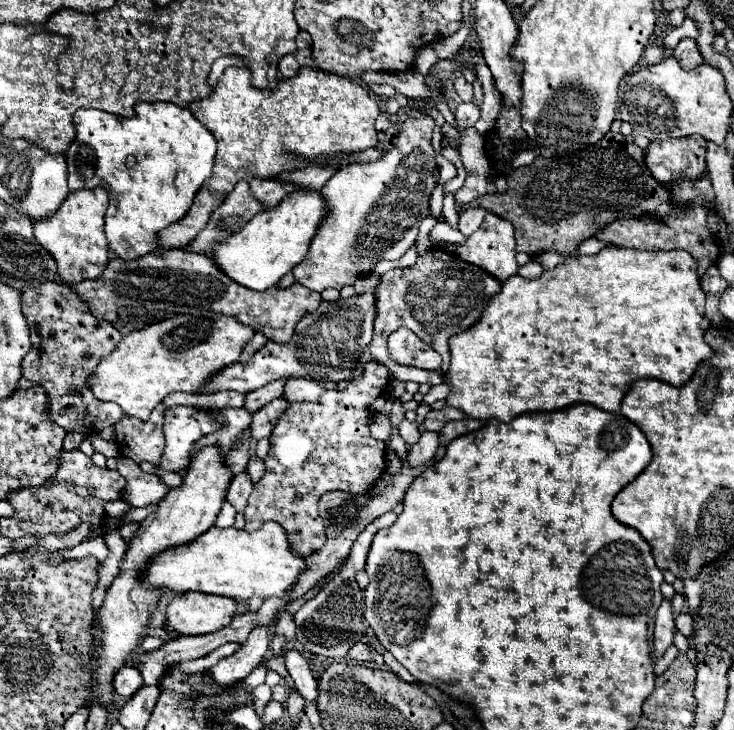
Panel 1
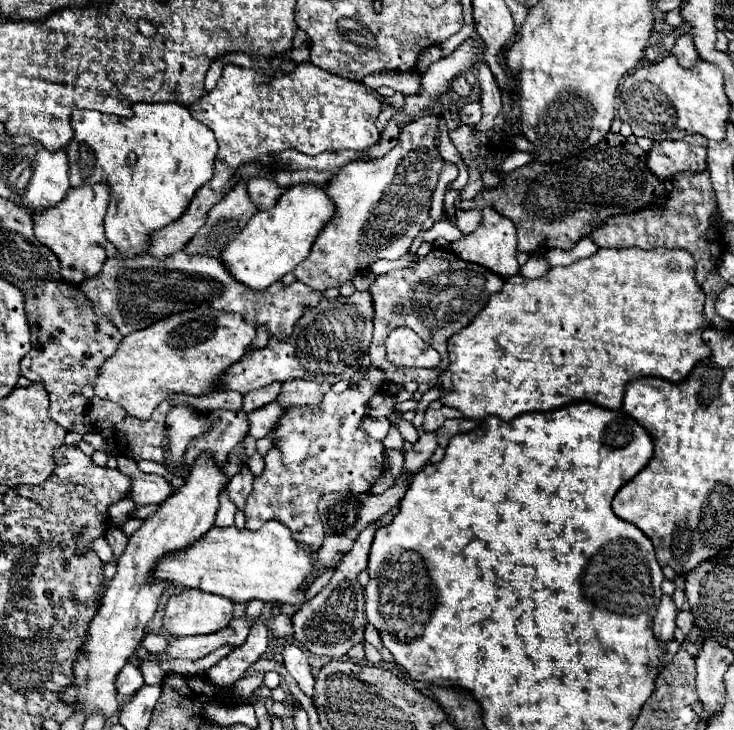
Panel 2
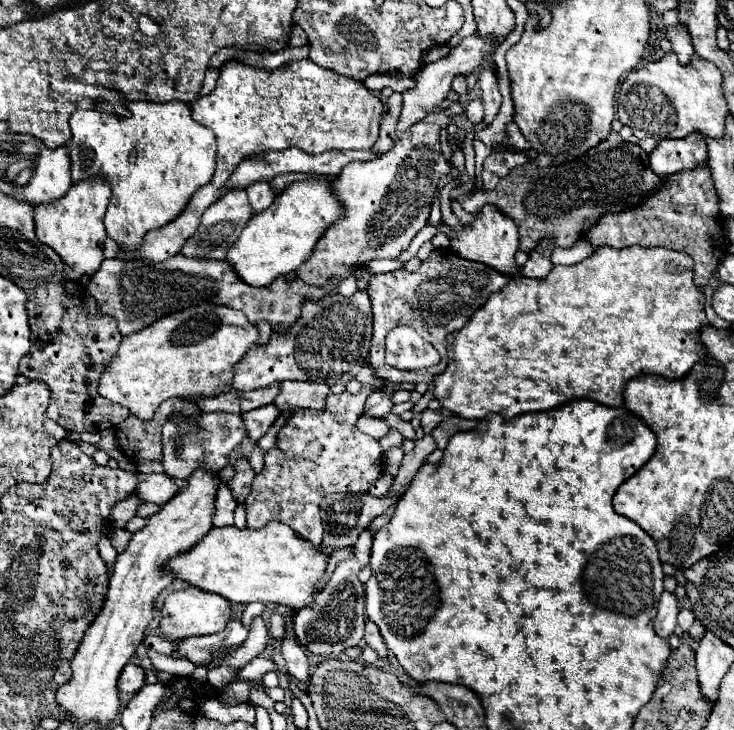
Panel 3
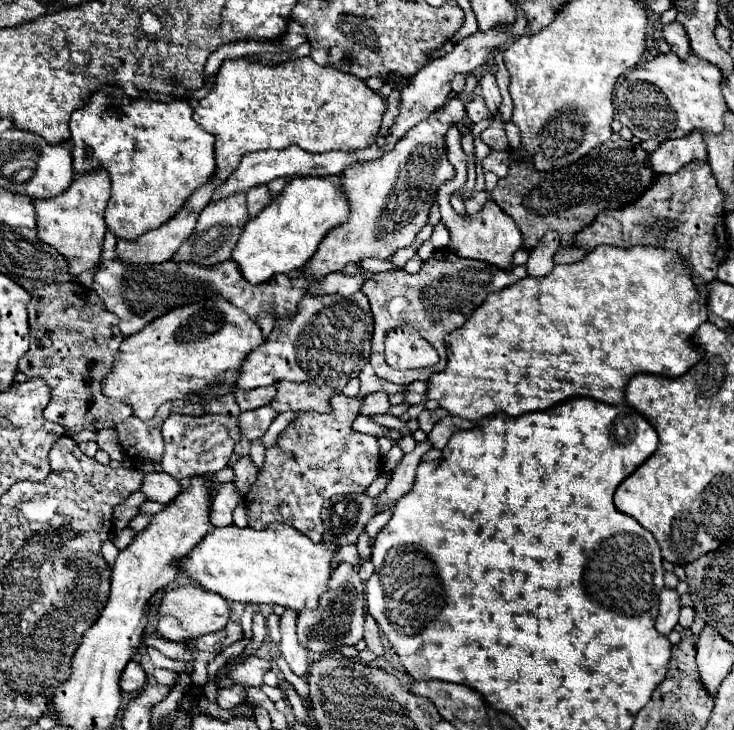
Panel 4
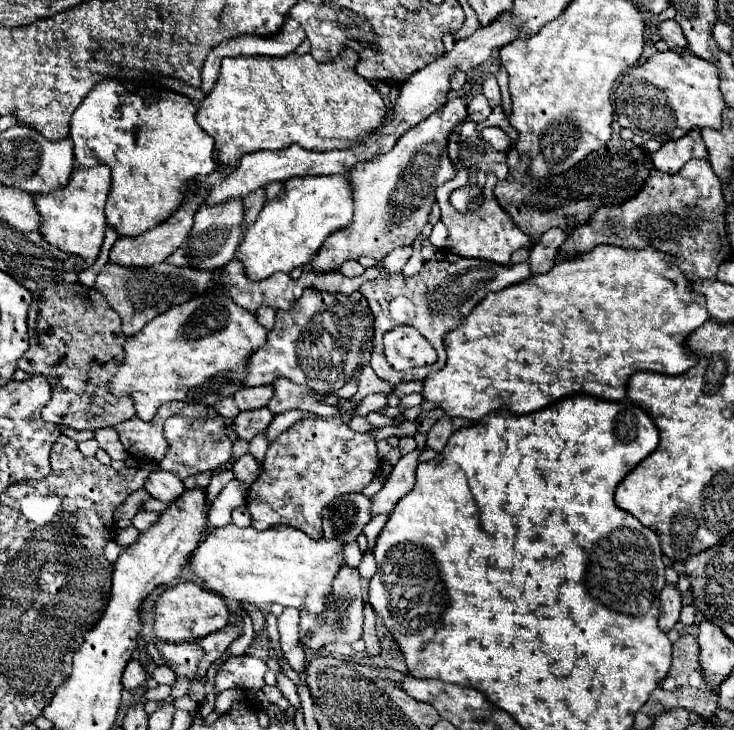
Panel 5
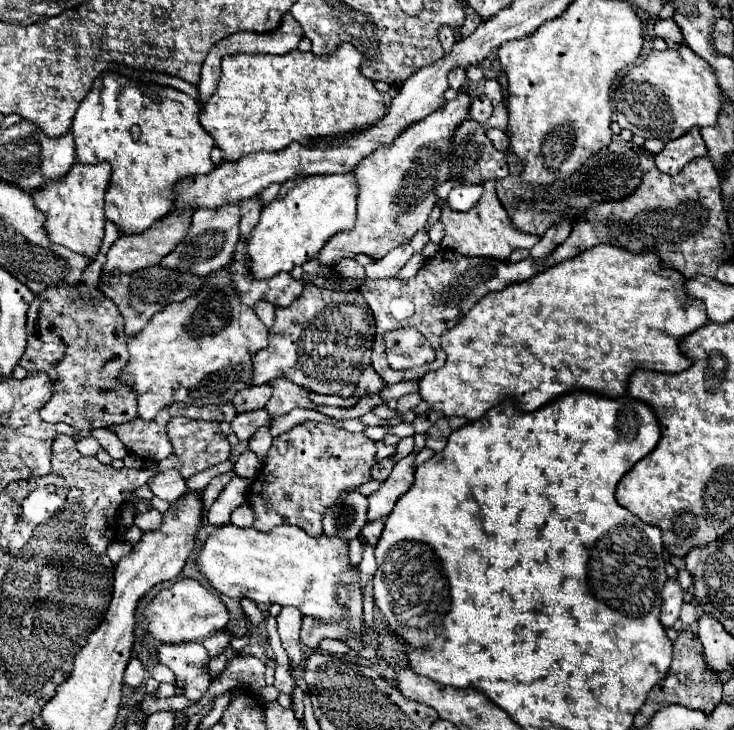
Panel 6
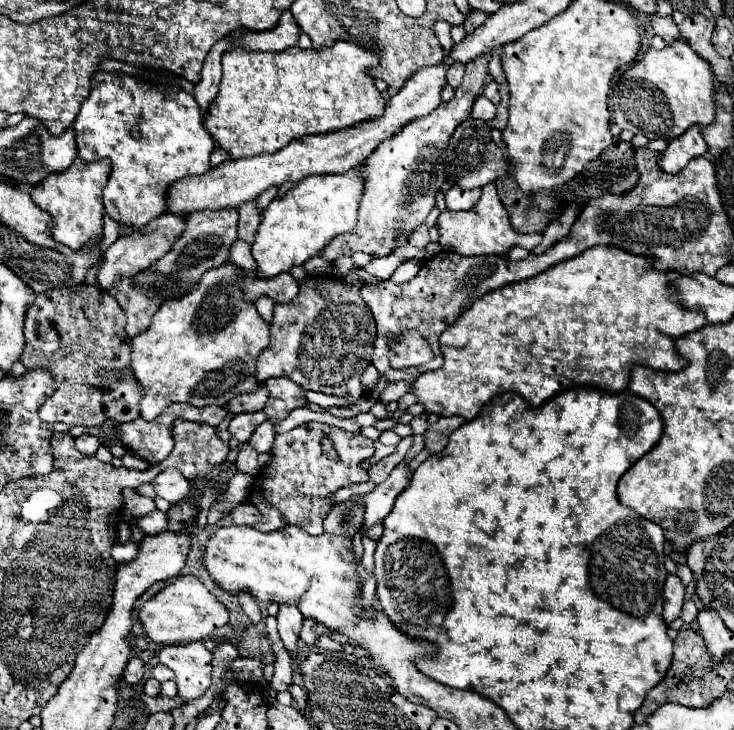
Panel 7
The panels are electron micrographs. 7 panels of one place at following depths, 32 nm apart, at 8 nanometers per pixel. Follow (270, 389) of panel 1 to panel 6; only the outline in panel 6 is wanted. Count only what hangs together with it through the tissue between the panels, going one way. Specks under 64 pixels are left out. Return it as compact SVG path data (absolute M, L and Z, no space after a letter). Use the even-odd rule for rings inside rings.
M264 384L264 386L252 386L244 392L238 392L234 398L232 398L232 406L236 408L236 412L252 412L252 410L260 410L264 408L264 404L268 402L268 398L272 396L270 388Z

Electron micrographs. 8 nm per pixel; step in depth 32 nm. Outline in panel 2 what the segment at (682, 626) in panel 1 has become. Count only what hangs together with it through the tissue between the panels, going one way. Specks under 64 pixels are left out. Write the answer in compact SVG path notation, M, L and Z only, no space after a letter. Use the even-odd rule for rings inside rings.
M680 610L676 624L678 624L678 628L680 628L684 634L688 634L690 628L692 628L692 624L694 624L694 616L692 616L692 612L690 612L690 610Z

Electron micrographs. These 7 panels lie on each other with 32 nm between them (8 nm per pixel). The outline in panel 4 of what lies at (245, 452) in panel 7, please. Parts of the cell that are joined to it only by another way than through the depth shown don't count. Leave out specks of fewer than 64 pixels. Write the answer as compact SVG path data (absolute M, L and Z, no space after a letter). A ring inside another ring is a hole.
M240 456L238 462L232 464L232 470L234 470L234 474L236 474L234 482L236 482L238 490L240 490L242 496L244 496L244 494L250 490L252 482L256 480L256 476L258 476L258 468L254 466L254 462L252 462L250 456Z

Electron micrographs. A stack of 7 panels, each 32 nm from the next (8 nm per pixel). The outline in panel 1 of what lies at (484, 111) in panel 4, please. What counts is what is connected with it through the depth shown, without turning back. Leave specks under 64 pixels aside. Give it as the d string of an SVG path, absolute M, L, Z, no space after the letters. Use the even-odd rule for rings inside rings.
M460 102L456 108L456 128L462 130L466 126L474 126L480 118L480 108L472 102Z

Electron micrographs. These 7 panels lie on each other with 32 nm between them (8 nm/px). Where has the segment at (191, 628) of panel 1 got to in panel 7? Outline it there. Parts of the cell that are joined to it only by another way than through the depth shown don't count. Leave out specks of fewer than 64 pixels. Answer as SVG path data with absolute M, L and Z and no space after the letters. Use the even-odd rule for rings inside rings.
M180 576L166 588L162 588L154 598L144 602L138 612L138 622L144 636L156 644L186 644L202 640L214 628L228 624L228 610L204 584L200 584L196 576Z

